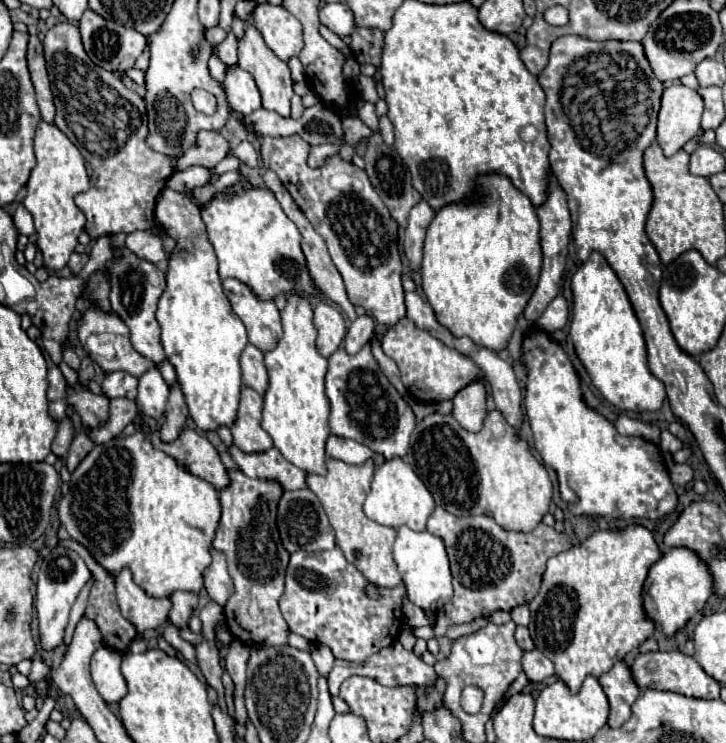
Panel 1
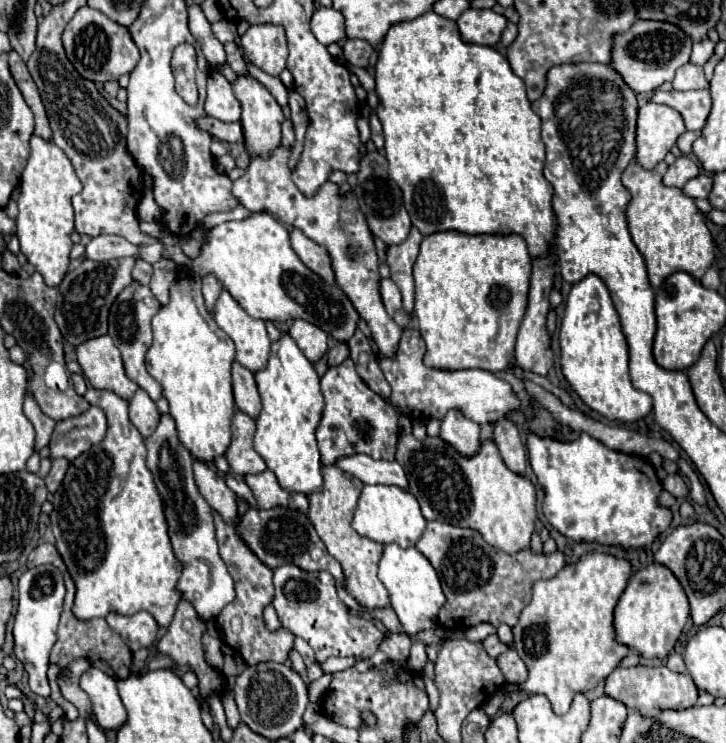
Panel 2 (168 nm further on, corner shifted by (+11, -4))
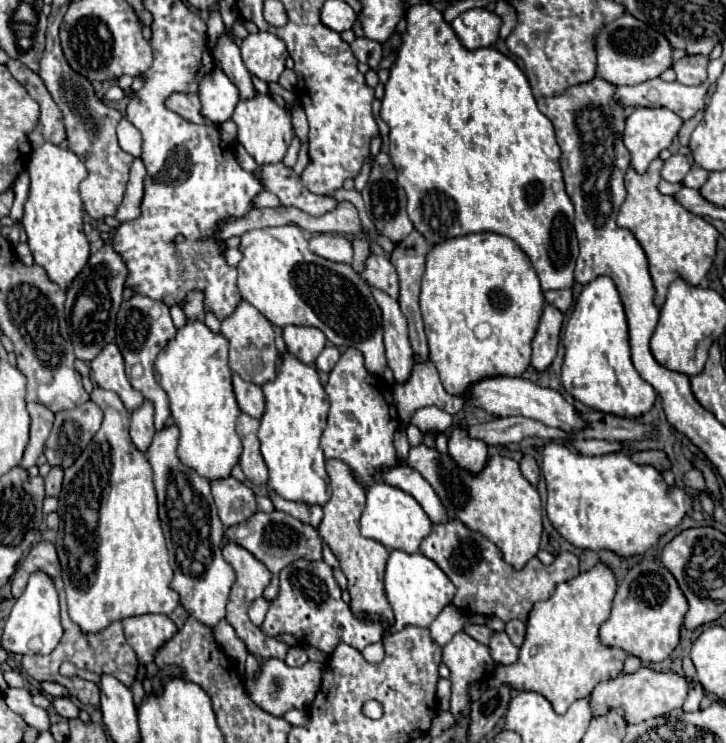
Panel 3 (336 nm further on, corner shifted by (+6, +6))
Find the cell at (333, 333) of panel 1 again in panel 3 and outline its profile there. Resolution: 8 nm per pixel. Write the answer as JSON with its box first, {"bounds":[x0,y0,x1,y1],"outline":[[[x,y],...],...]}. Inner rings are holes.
{"bounds":[283,326,327,364],"outline":[[[285,326],[283,340],[287,350],[295,354],[303,364],[313,364],[327,344],[327,338],[321,334],[321,330],[305,326]]]}

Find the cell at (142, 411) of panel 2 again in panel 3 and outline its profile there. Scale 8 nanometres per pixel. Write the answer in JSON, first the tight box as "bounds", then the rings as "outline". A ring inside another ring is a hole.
{"bounds":[129,402,155,454],"outline":[[[145,402],[141,408],[137,408],[131,414],[131,428],[129,428],[129,436],[131,436],[131,444],[147,454],[147,448],[153,440],[155,428],[153,428],[153,406],[149,406],[149,402]]]}

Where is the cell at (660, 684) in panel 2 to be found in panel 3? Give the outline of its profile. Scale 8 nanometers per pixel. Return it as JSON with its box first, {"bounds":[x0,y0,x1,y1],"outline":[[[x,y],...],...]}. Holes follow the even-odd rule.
{"bounds":[589,668,689,724],"outline":[[[639,668],[631,676],[619,674],[609,682],[601,682],[601,686],[597,686],[589,696],[589,708],[593,716],[605,716],[609,710],[621,708],[627,724],[639,724],[643,720],[665,716],[671,710],[681,708],[687,698],[687,690],[689,690],[687,678],[675,672],[655,672],[649,668]]]}

